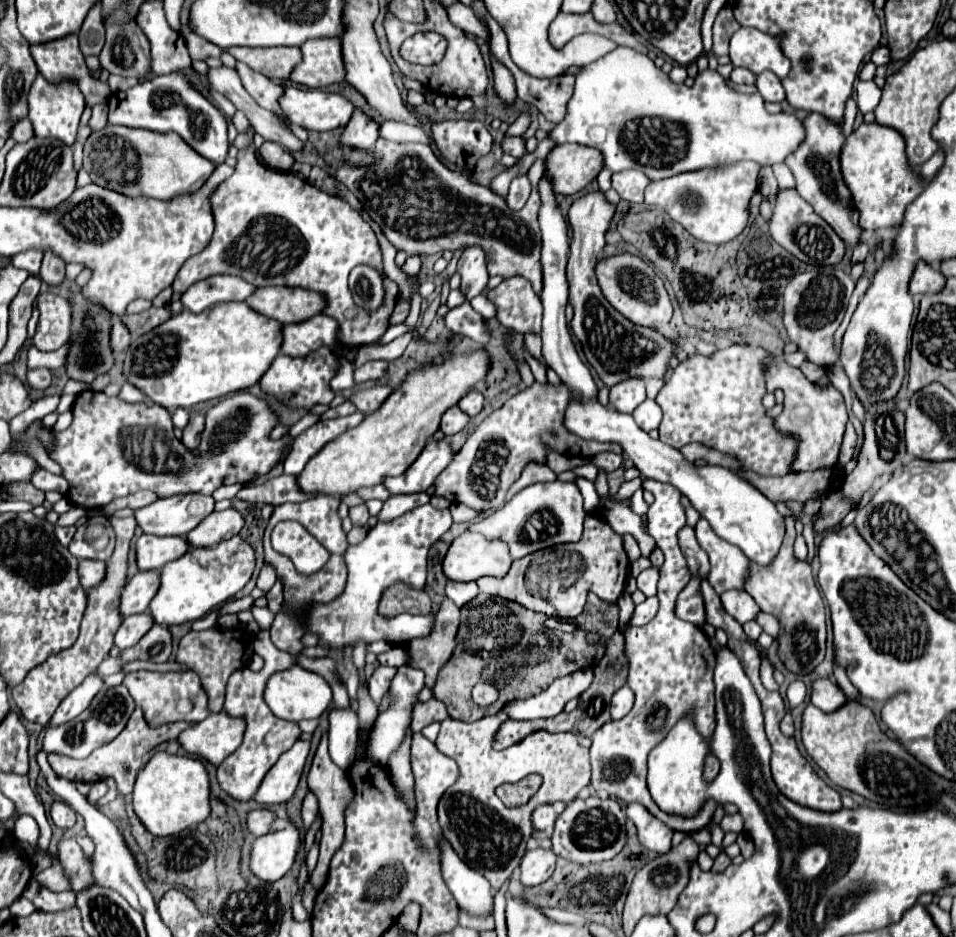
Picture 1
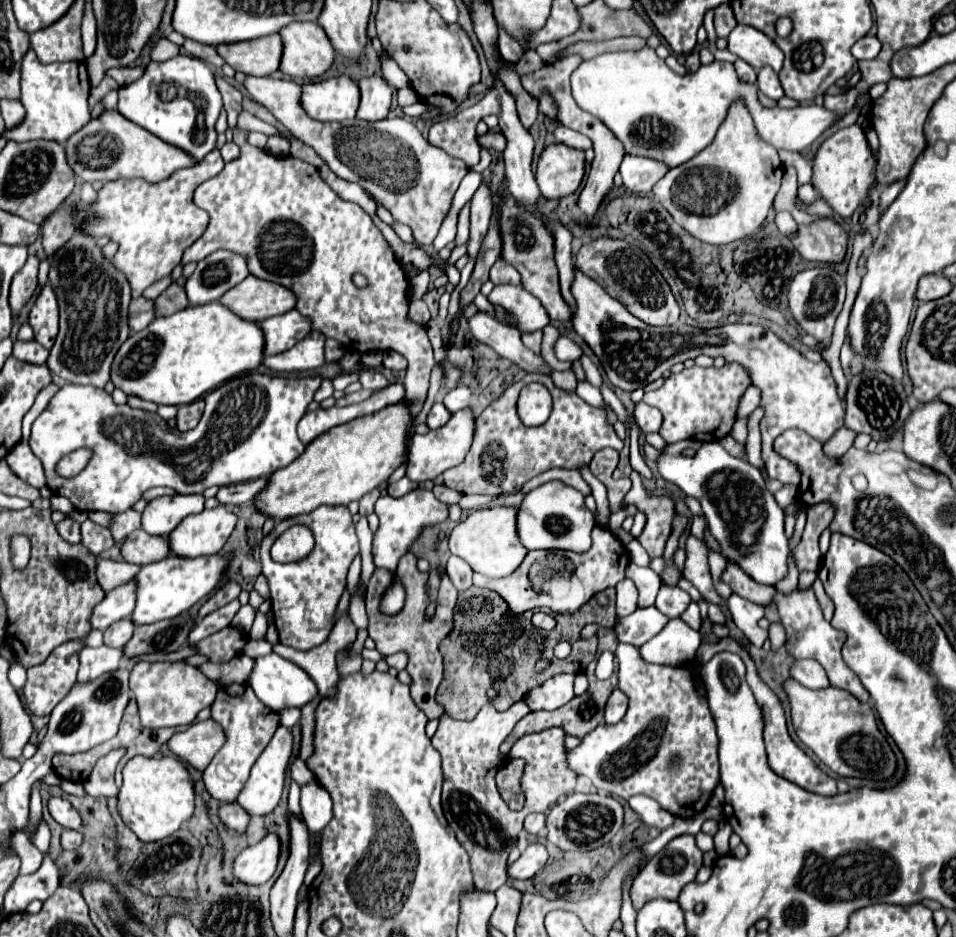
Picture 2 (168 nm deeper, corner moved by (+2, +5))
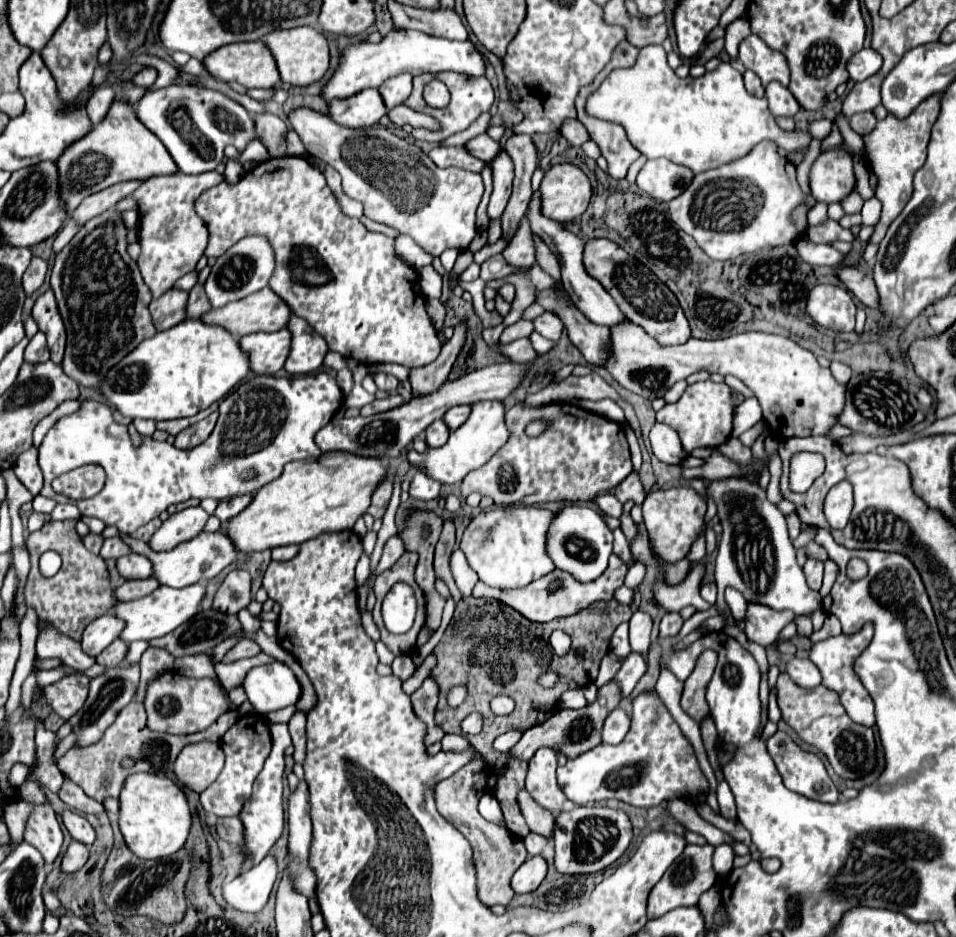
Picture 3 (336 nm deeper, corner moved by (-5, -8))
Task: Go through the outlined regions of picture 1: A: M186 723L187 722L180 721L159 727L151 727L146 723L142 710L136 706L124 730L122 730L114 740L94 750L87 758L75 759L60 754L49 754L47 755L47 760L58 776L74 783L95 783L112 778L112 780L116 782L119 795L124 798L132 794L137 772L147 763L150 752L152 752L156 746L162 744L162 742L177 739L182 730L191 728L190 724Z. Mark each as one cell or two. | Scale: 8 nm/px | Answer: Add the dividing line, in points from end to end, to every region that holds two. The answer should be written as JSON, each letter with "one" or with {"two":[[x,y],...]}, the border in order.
{"A":"one"}

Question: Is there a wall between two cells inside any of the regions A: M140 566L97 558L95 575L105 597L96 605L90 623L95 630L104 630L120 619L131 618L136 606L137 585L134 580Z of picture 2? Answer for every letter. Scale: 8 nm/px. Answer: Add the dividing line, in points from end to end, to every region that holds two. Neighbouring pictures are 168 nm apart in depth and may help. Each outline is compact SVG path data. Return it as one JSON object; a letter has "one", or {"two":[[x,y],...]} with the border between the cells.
{"A":{"two":[[133,579],[116,585],[105,592]]}}

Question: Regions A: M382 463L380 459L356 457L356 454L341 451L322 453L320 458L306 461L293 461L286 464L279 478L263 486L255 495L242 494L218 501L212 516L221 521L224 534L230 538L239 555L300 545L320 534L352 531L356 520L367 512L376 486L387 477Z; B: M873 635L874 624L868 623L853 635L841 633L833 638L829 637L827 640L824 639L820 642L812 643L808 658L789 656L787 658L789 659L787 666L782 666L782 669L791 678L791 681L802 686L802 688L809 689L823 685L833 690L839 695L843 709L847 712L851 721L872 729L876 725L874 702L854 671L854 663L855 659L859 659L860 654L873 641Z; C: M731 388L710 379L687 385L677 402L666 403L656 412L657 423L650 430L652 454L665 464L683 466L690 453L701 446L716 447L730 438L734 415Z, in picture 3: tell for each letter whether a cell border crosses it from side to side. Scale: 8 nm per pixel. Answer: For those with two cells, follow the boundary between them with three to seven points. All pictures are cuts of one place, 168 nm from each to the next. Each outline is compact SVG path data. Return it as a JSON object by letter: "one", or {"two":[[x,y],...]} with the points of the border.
{"A":{"two":[[253,495],[250,501],[223,526]]},"B":{"two":[[809,657],[820,674],[821,684]]},"C":{"two":[[657,422],[664,422],[669,425],[676,432],[680,444],[689,453]]}}

